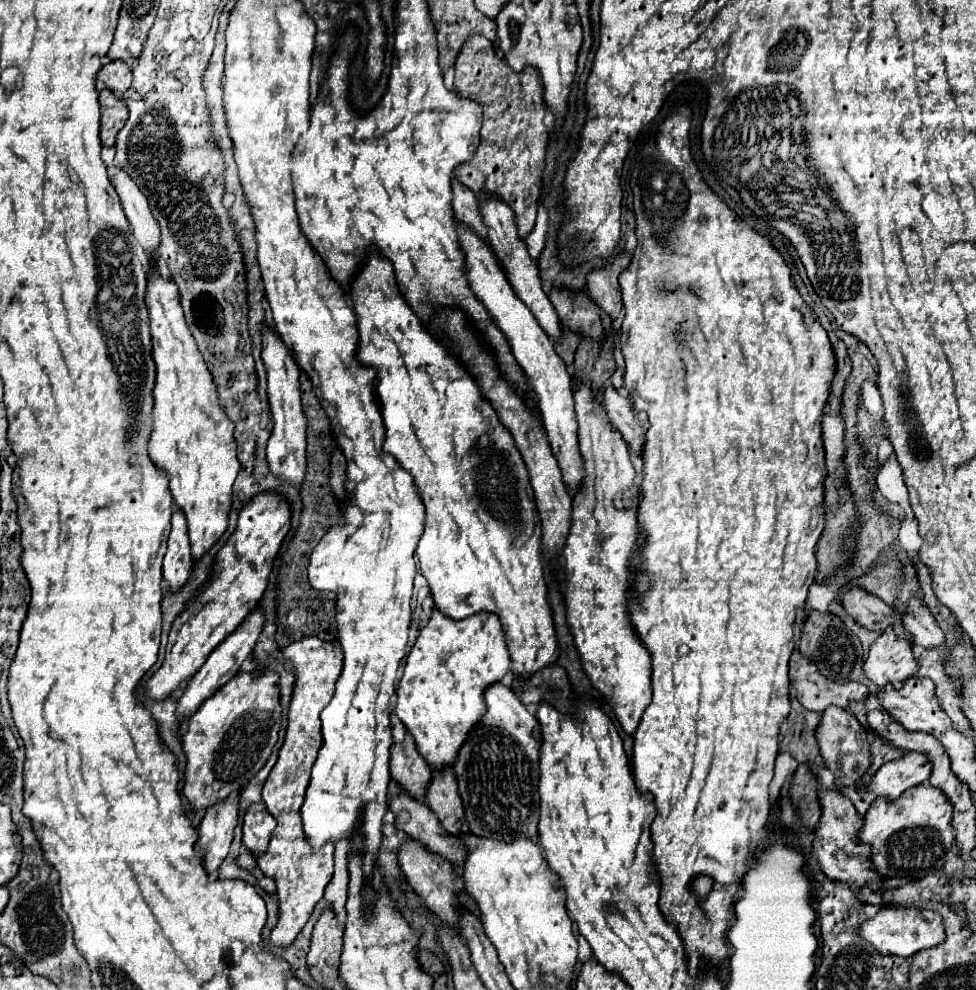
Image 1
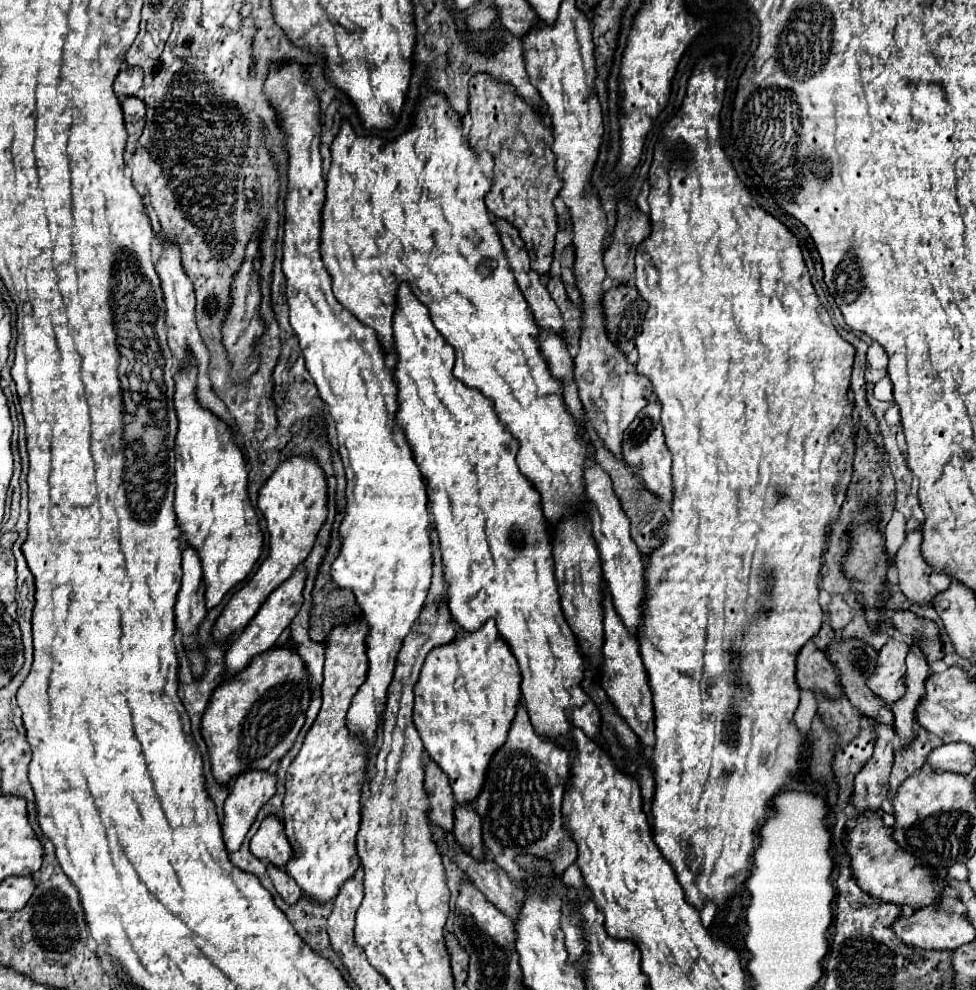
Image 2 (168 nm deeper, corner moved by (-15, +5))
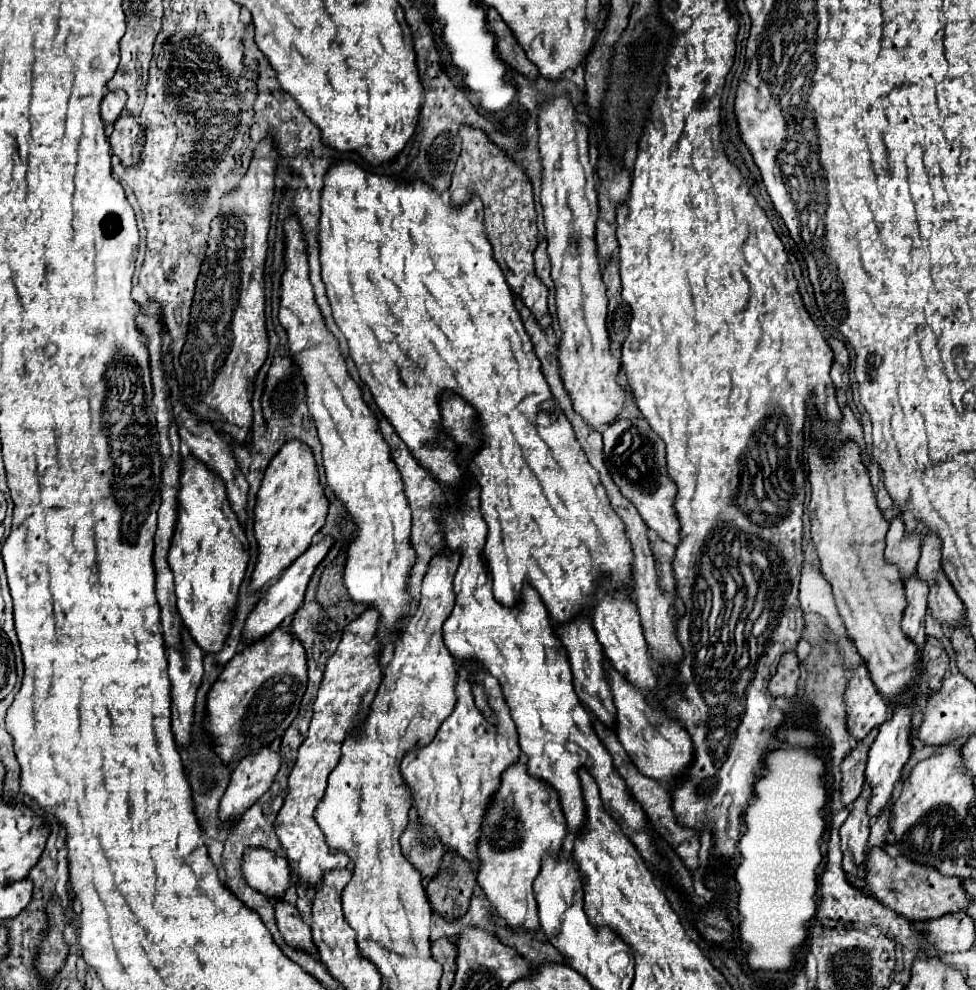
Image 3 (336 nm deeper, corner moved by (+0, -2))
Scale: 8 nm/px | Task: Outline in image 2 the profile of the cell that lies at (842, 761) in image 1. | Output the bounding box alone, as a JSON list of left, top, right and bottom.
[852,720,894,814]

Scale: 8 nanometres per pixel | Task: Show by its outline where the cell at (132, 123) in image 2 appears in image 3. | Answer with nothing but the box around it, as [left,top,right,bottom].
[109,115,145,167]

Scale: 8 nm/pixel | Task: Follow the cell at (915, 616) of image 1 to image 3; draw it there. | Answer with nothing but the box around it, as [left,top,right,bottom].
[885,517,923,579]

